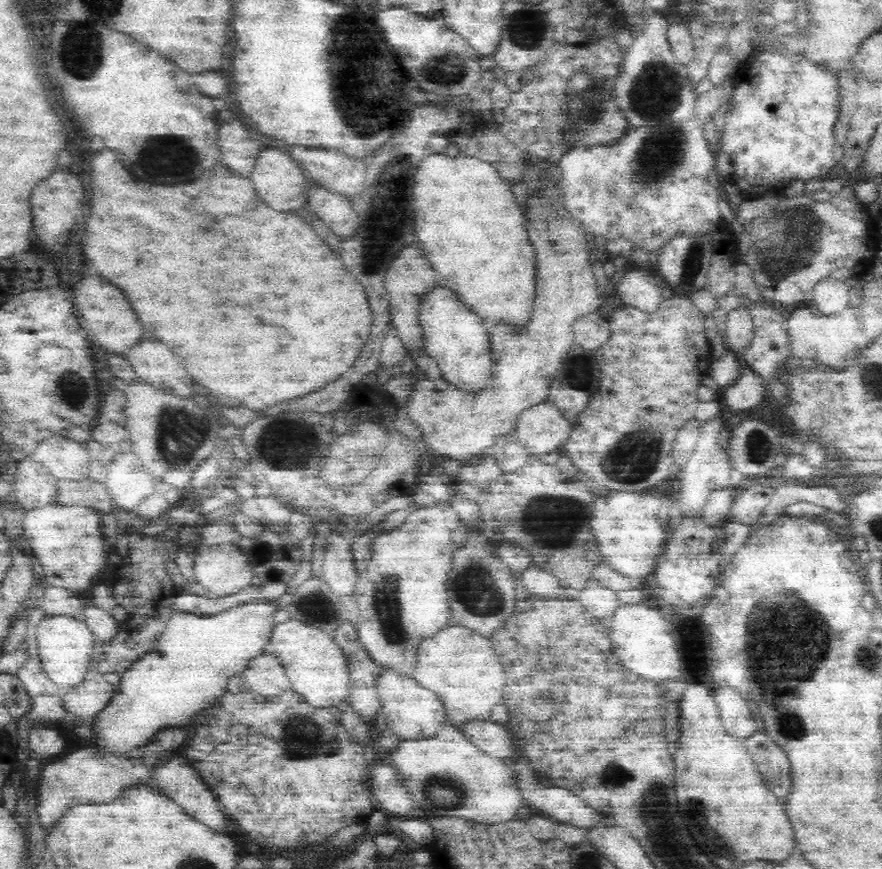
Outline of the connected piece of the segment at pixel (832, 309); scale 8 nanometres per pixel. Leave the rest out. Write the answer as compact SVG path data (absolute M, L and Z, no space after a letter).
M829 275L818 281L812 288L811 304L817 305L825 315L840 312L848 303L850 282Z

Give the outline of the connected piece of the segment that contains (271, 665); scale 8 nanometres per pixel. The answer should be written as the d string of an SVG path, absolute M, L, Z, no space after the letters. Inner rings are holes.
M265 646L258 654L246 660L240 680L246 680L250 688L264 696L276 696L286 688L291 688L291 681L287 677L284 665L278 656Z

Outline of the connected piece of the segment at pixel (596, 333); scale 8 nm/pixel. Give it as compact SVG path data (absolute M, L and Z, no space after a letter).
M604 311L582 314L572 325L576 344L583 346L586 350L597 349L610 337Z

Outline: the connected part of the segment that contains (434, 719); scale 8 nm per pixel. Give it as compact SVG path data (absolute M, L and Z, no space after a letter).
M383 669L377 678L379 692L379 726L382 734L388 734L388 730L394 730L399 739L418 740L432 738L443 726L450 725L447 708L440 702L440 698L420 686L414 678L404 678L390 669Z

